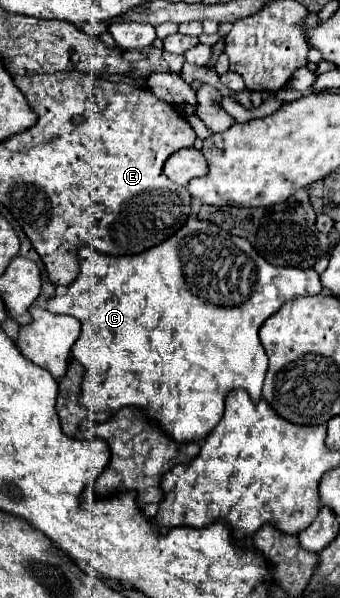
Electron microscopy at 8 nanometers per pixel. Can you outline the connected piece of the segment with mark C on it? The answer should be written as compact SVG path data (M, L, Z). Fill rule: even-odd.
M192 214L174 236L170 236L162 244L158 244L152 250L146 250L142 254L108 256L108 254L100 254L98 250L94 250L90 246L80 248L80 272L78 272L76 280L66 288L66 292L62 296L58 296L58 294L52 296L48 300L46 308L56 314L74 316L82 324L82 334L72 348L72 356L86 368L86 374L84 374L82 381L82 404L86 408L90 408L94 412L102 412L102 410L120 410L124 406L142 406L150 418L156 418L156 422L162 422L162 428L166 430L166 434L170 438L176 438L178 442L190 442L190 440L202 440L220 422L222 410L224 410L224 398L230 390L244 388L244 390L248 390L248 394L252 396L254 402L260 400L262 382L264 382L266 368L268 368L268 356L258 340L260 326L264 324L264 320L268 320L268 316L272 316L290 298L312 296L312 294L320 294L320 292L322 292L320 276L314 272L313 267L302 269L295 266L274 266L274 264L266 262L246 238L236 236L236 234L220 228L214 222L200 220Z

